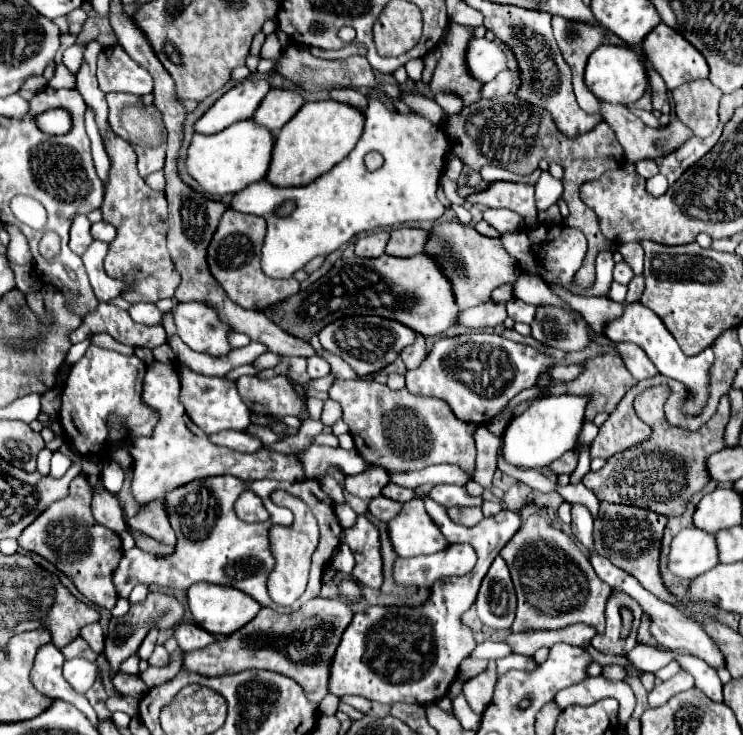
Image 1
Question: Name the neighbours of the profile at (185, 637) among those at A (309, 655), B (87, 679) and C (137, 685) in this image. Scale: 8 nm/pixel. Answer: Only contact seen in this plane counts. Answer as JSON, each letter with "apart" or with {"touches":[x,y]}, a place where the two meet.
{"A":{"touches":[202,648]},"B":"apart","C":"apart"}

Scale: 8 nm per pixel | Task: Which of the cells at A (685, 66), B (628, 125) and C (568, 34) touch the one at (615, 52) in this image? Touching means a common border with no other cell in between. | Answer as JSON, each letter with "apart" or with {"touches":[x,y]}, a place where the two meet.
{"A":{"touches":[643,55]},"B":{"touches":[614,104]},"C":{"touches":[583,76]}}

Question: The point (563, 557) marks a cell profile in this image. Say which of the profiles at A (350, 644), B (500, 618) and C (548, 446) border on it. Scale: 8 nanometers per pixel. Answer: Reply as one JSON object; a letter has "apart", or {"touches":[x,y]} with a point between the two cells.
{"A":{"touches":[515,533]},"B":{"touches":[513,587]},"C":"apart"}

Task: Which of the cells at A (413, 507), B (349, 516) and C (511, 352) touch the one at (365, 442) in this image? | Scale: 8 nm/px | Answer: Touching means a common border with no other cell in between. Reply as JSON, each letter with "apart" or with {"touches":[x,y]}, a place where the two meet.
{"A":"apart","B":"apart","C":{"touches":[444,401]}}

